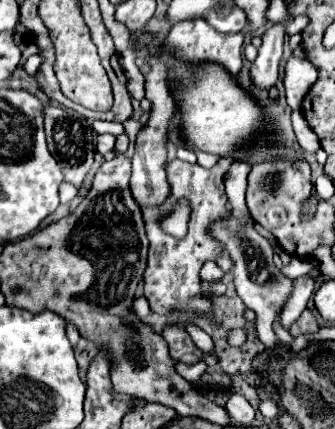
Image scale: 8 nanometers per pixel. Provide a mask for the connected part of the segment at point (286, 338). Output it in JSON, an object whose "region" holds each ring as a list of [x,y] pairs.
{"region":[[[281,312],[275,318],[272,328],[281,343],[283,343],[285,346],[290,346],[293,343],[294,337],[281,326],[280,318]]]}

